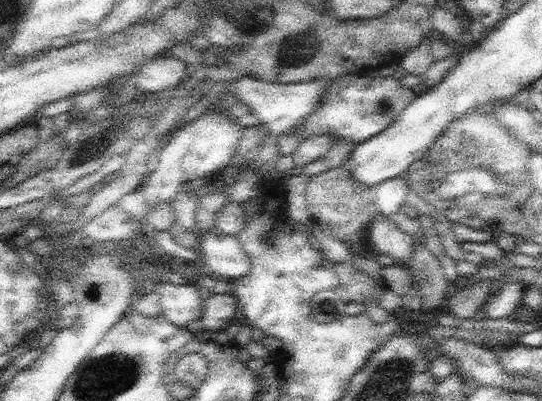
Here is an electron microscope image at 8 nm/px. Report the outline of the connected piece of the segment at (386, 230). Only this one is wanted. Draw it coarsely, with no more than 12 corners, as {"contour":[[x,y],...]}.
{"contour":[[375,213],[370,241],[380,255],[408,264],[411,236],[389,217]]}

